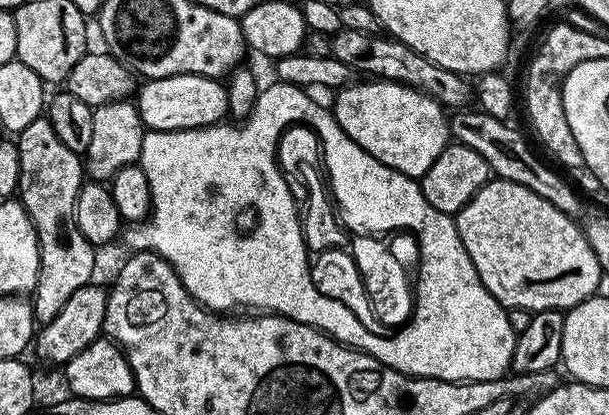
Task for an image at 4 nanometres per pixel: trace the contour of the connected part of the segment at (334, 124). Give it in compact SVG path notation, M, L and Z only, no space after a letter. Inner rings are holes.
M273 82L270 88L262 87L258 91L257 101L251 110L251 114L241 123L222 122L220 124L212 124L206 128L188 128L187 130L179 130L178 132L146 131L139 163L141 169L147 174L147 186L151 186L151 202L153 206L146 219L124 229L123 243L125 247L133 252L154 252L157 256L161 256L169 261L170 266L175 270L175 274L181 279L182 286L193 295L194 300L202 308L210 312L229 314L234 311L233 304L238 304L241 307L238 309L241 310L264 310L269 314L286 316L295 322L303 322L304 324L311 325L313 328L318 328L320 332L327 333L328 336L332 336L333 339L341 341L342 344L348 347L371 354L379 362L383 362L395 370L404 372L407 376L426 376L427 378L435 378L436 380L458 381L498 380L500 376L506 375L513 363L513 351L517 345L518 333L513 331L507 309L489 293L487 286L483 286L483 282L479 278L479 274L475 270L475 266L471 262L471 258L459 238L456 219L448 212L435 210L435 206L431 206L431 202L427 202L427 198L423 198L421 185L414 177L404 176L399 170L395 170L391 166L383 166L383 162L371 158L371 154L367 154L367 150L363 150L363 146L355 143L342 130L339 122L334 118L332 111L326 105L324 108L323 105L316 104L308 94L310 93L304 87ZM296 119L310 120L312 124L316 125L316 128L321 128L321 137L323 137L321 145L323 145L325 153L327 153L327 163L329 163L329 171L332 173L333 185L337 187L336 205L345 211L346 219L355 225L355 229L366 231L387 230L388 228L398 227L406 230L403 236L403 256L405 256L405 260L399 262L399 268L406 274L413 274L413 278L419 282L417 284L417 294L409 296L413 300L413 312L415 314L411 316L409 325L403 326L402 335L389 338L386 335L369 332L367 326L358 321L356 314L346 311L339 301L332 301L325 296L320 296L319 292L313 292L313 288L309 288L309 276L305 276L305 256L301 256L301 236L297 236L297 231L299 230L297 228L297 220L293 220L295 206L291 202L291 197L287 191L287 184L282 183L281 176L277 174L277 168L273 164L273 144L277 141L277 133L281 132L282 125L285 125L287 121ZM181 196L201 196L201 200L205 205L202 208L196 208L195 205L189 204L186 208L181 208Z

